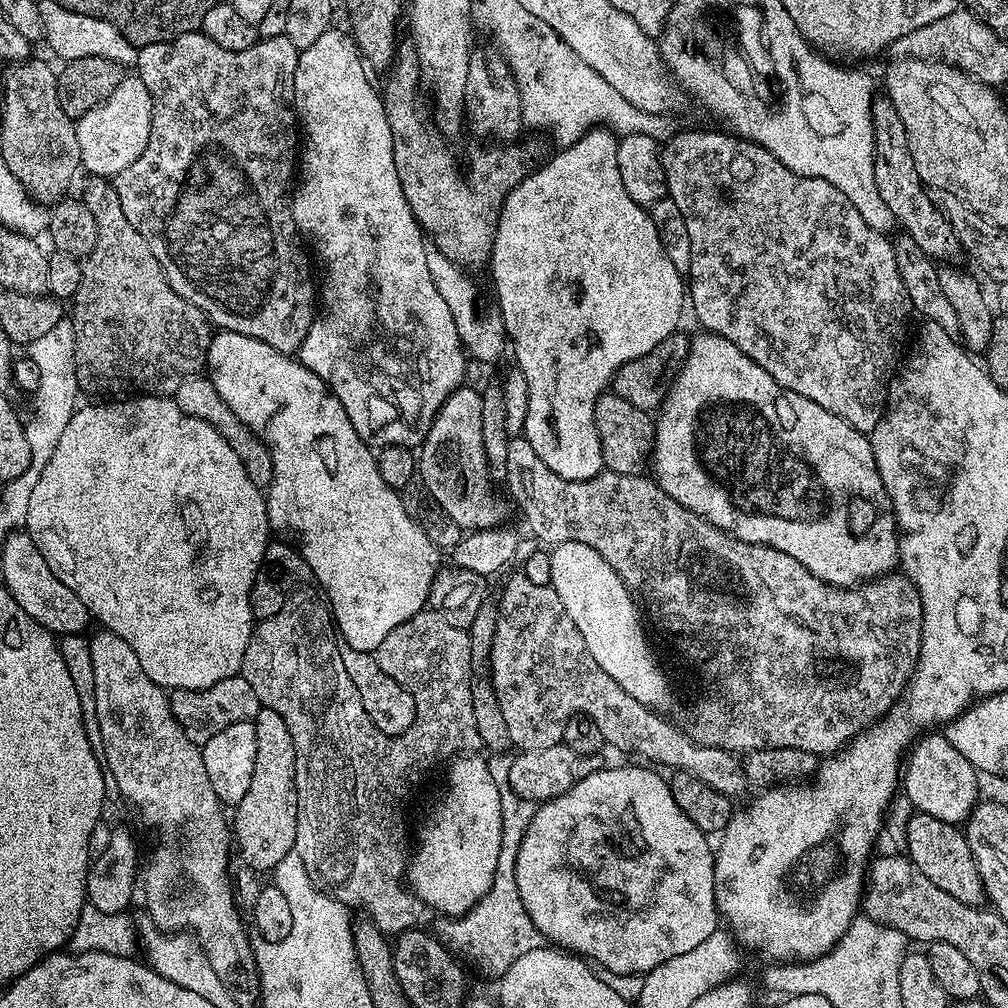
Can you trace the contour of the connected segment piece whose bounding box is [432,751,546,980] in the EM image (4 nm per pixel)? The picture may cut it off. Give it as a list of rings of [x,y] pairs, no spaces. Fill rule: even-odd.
[[[495,752],[487,757],[487,770],[498,786],[502,806],[502,842],[499,846],[498,864],[495,866],[494,880],[490,890],[463,917],[435,917],[433,935],[445,944],[449,951],[464,956],[474,962],[486,976],[498,980],[522,954],[529,953],[545,945],[546,938],[541,934],[522,905],[518,892],[516,862],[522,838],[528,829],[537,805],[514,794],[509,786],[510,766],[515,760],[513,753]]]

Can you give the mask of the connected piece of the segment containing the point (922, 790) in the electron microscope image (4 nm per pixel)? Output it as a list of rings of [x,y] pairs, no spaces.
[[[924,734],[911,745],[902,764],[902,792],[908,795],[916,812],[925,812],[942,822],[963,825],[978,803],[980,792],[976,767],[942,734]]]

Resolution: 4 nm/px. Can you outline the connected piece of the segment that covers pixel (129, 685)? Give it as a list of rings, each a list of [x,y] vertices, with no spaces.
[[[107,630],[99,631],[100,632],[96,633],[93,631],[91,635],[87,637],[87,641],[90,646],[90,662],[94,662],[94,698],[96,699],[96,717],[98,718],[98,730],[100,731],[98,744],[102,749],[102,760],[106,765],[107,775],[114,782],[118,782],[119,795],[121,797],[125,796],[125,798],[140,811],[141,818],[144,819],[146,823],[153,824],[166,839],[172,840],[175,838],[176,832],[184,831],[180,836],[180,841],[172,840],[169,844],[162,845],[161,848],[153,854],[152,861],[150,861],[145,868],[143,865],[142,896],[144,892],[144,904],[148,907],[147,919],[155,924],[161,932],[187,932],[195,936],[204,947],[204,951],[207,952],[210,966],[214,966],[214,974],[218,974],[218,978],[222,978],[222,982],[228,985],[229,989],[236,991],[235,998],[239,1004],[248,1006],[248,1003],[252,1000],[253,993],[255,993],[258,988],[254,944],[253,941],[248,941],[249,929],[246,927],[246,924],[246,929],[244,929],[244,924],[240,921],[239,910],[241,911],[241,909],[238,907],[238,896],[234,891],[233,885],[230,883],[230,872],[228,876],[228,840],[230,844],[230,828],[229,825],[228,828],[224,825],[224,816],[220,813],[220,811],[222,811],[222,805],[214,794],[214,786],[210,786],[210,777],[206,775],[204,753],[194,742],[190,742],[190,738],[186,738],[182,726],[178,726],[165,689],[160,688],[154,682],[150,682],[150,678],[146,678],[146,674],[138,662],[138,654],[134,654],[134,650],[130,650],[130,646],[126,646],[126,642],[122,642],[122,638],[118,638],[118,634]]]

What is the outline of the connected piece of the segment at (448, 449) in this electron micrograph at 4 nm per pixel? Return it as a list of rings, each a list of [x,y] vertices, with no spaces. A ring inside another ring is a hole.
[[[461,386],[453,390],[442,402],[442,406],[432,419],[428,433],[424,436],[423,444],[418,448],[418,476],[428,487],[428,492],[434,504],[444,512],[461,530],[479,530],[482,528],[499,528],[508,516],[509,501],[503,495],[492,492],[488,485],[490,475],[487,458],[483,454],[482,446],[482,402],[483,395],[479,391]]]

